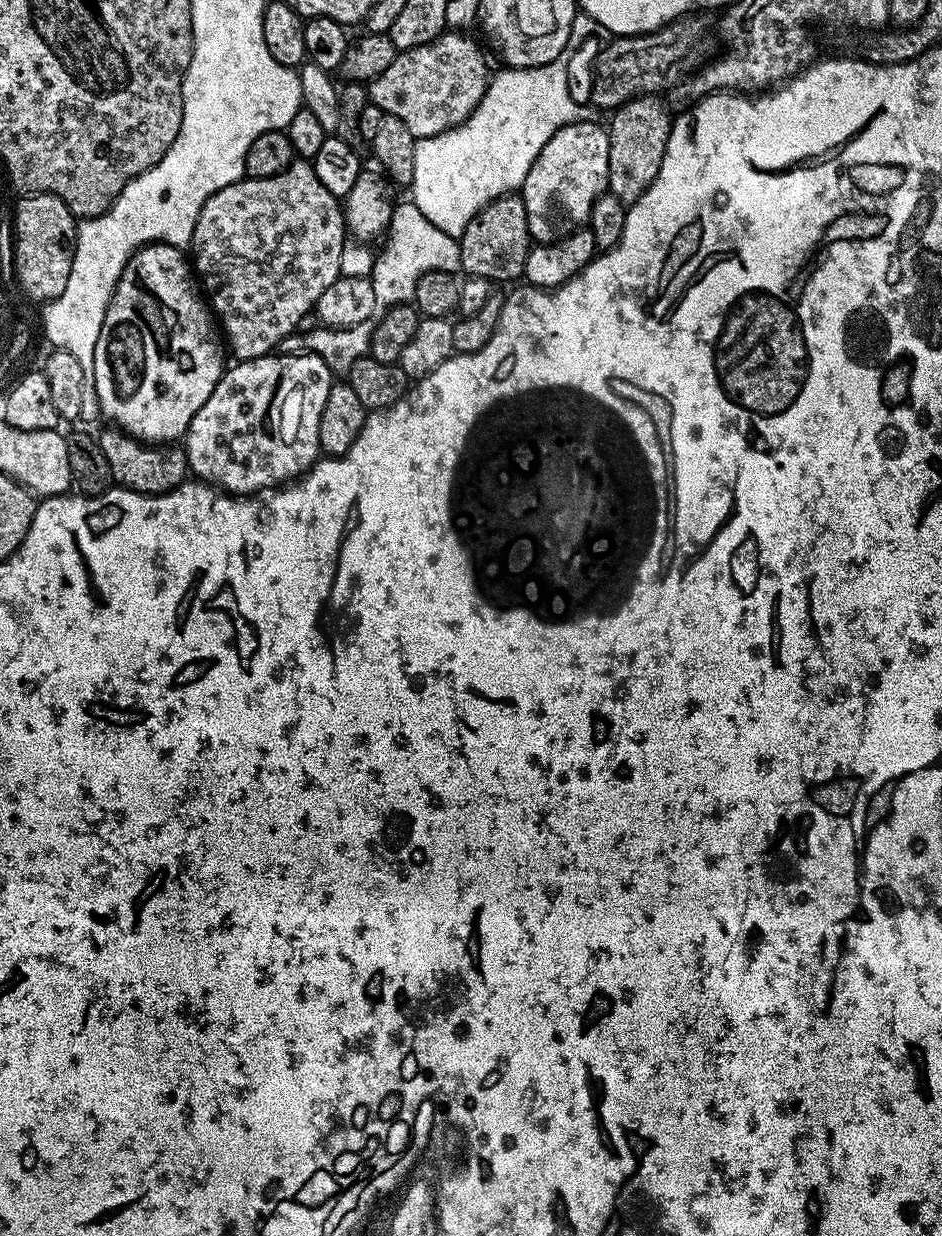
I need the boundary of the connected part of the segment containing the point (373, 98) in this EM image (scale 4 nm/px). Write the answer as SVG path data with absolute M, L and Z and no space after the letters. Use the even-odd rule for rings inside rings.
M448 30L426 46L397 51L394 62L390 62L390 66L386 66L386 70L382 70L382 74L378 74L378 78L374 78L367 85L371 104L381 108L385 116L399 118L409 128L410 134L417 138L436 136L448 128L457 128L476 109L478 102L482 102L482 94L488 88L490 79L483 50L470 37L464 35L468 34L460 30Z

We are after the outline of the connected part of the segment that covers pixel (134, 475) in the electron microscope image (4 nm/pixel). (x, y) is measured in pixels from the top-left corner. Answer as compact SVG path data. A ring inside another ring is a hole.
M108 426L98 443L106 462L110 462L110 474L113 481L121 488L129 488L142 494L162 494L169 492L189 479L188 453L180 446L153 446L138 440L115 426Z

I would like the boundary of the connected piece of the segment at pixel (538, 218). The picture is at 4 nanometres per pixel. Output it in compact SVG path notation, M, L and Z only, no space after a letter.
M587 118L562 126L562 130L542 146L524 185L518 189L518 195L524 199L528 232L533 241L550 244L587 225L594 202L608 186L609 154L607 131Z

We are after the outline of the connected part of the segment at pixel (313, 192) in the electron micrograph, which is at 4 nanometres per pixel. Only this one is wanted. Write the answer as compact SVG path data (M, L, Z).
M304 158L293 160L286 170L270 178L241 178L206 198L194 226L190 260L195 275L202 281L210 307L218 317L227 347L236 355L237 361L269 355L283 345L286 337L297 331L296 327L310 316L318 298L322 298L322 290L334 286L341 276L340 263L345 243L341 201L330 194L322 182L318 182L318 174Z

